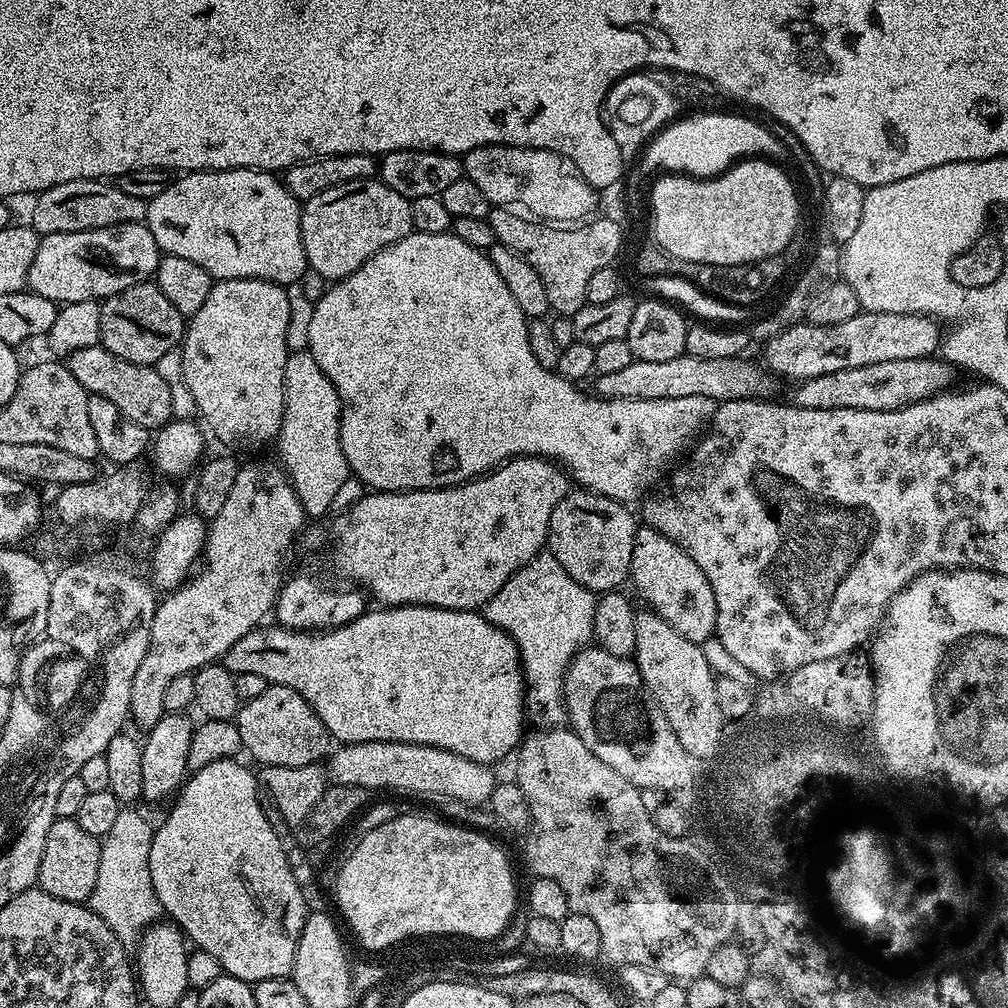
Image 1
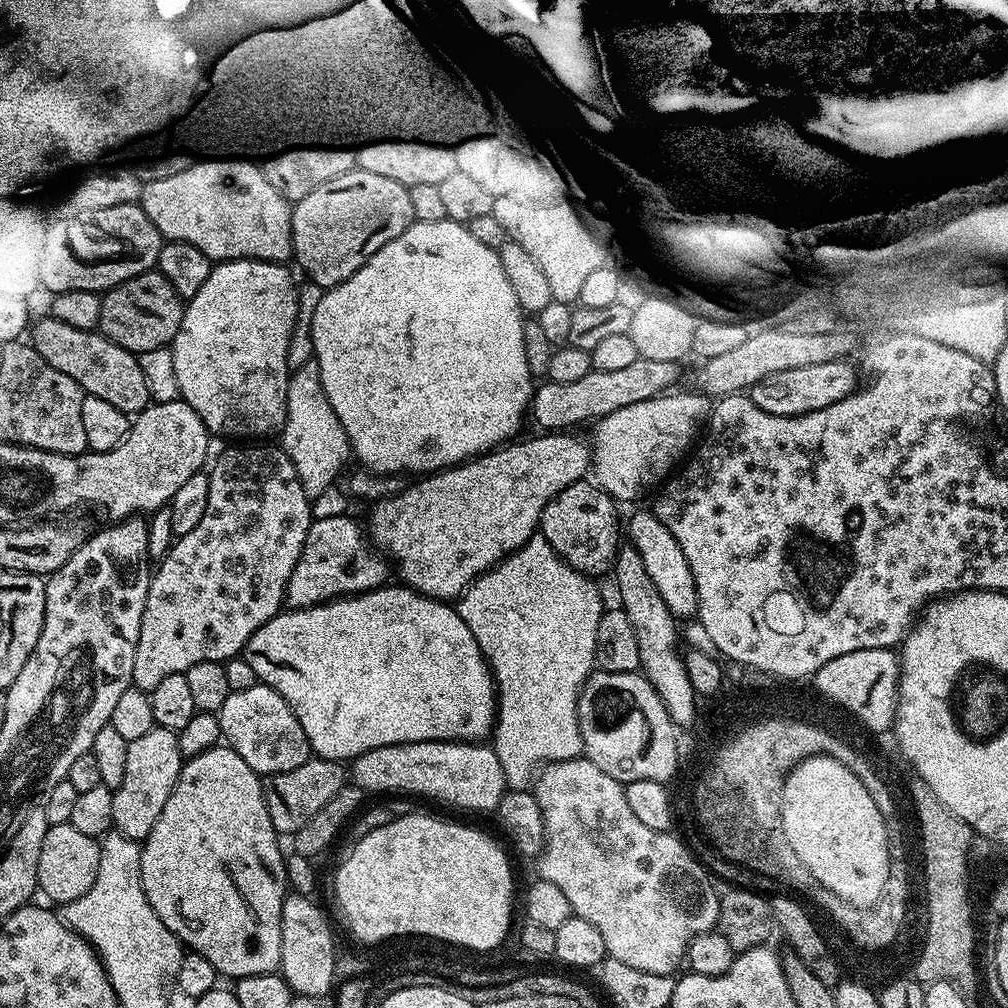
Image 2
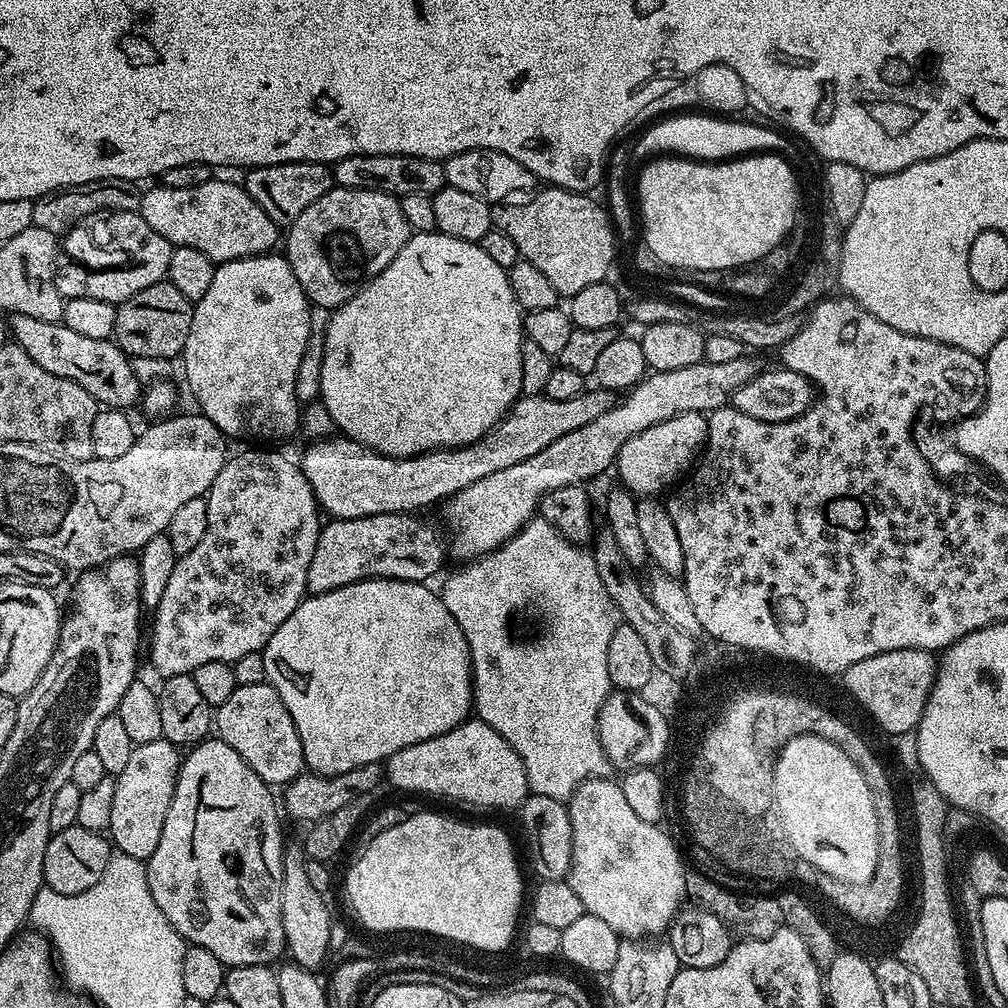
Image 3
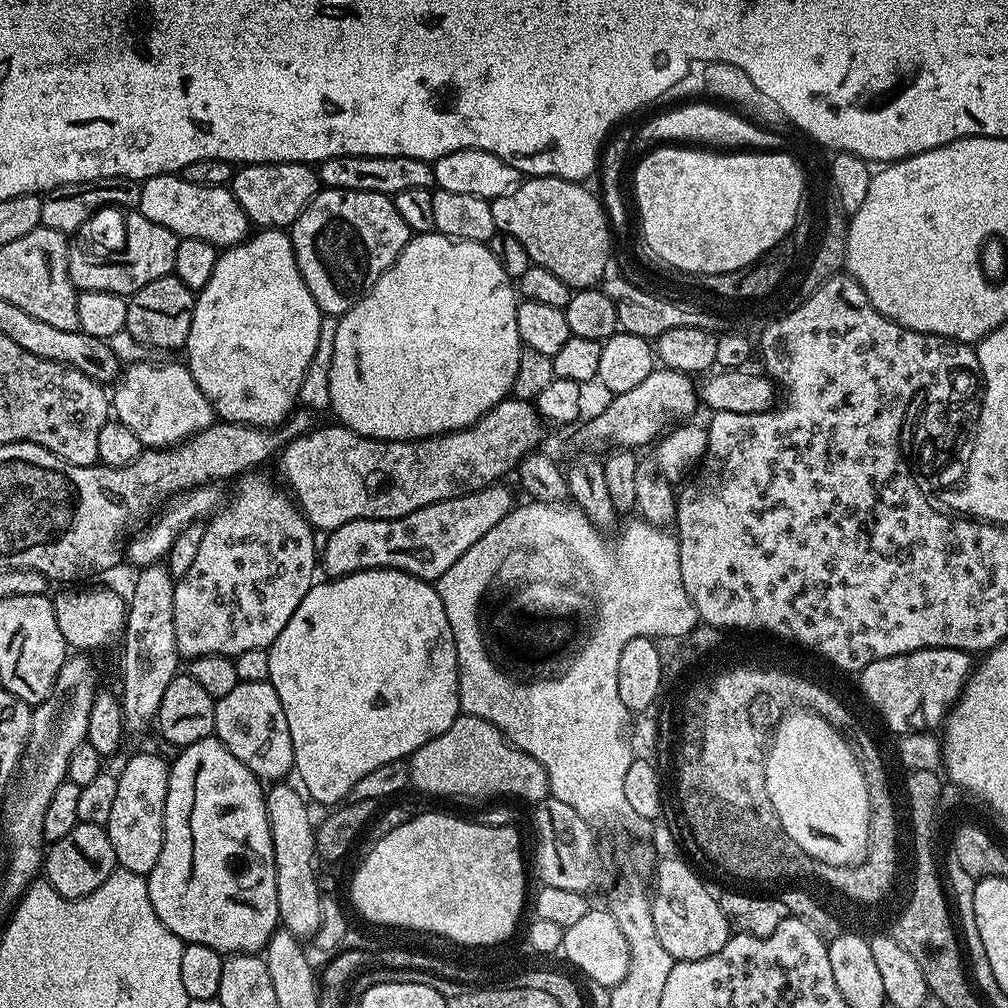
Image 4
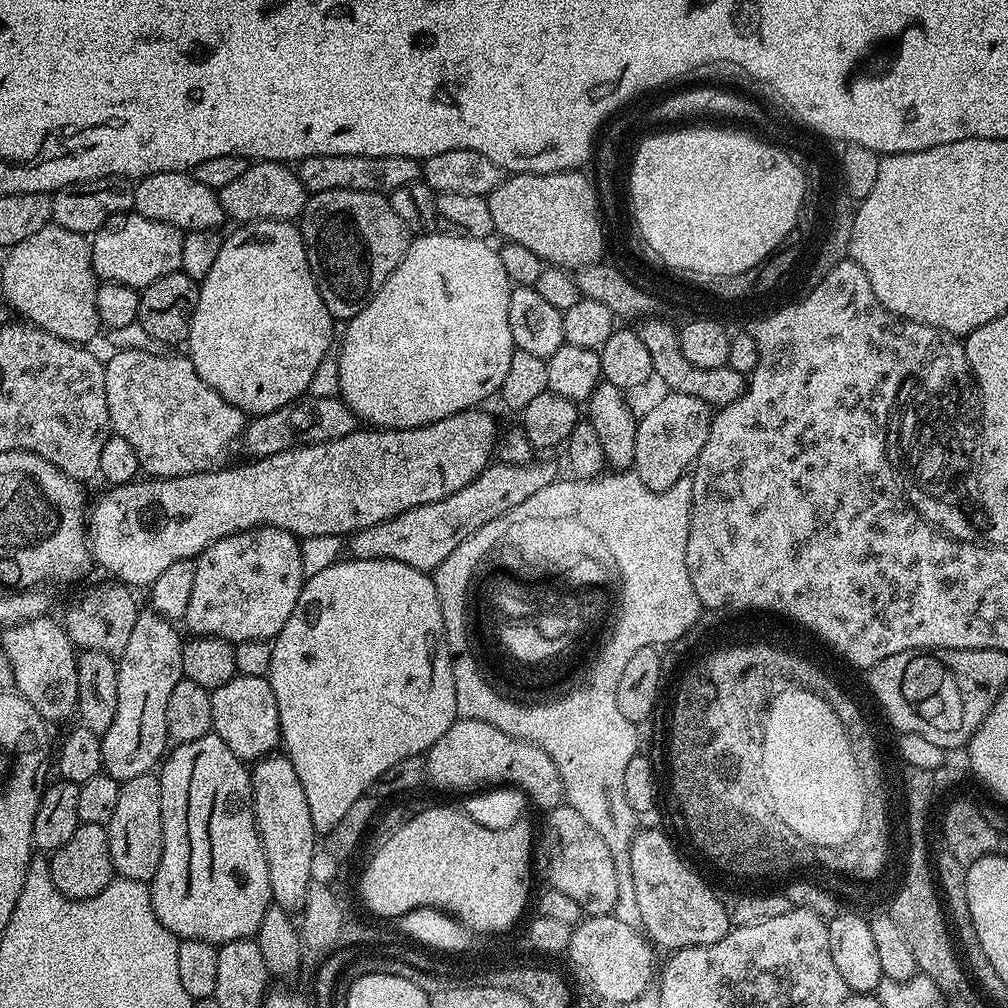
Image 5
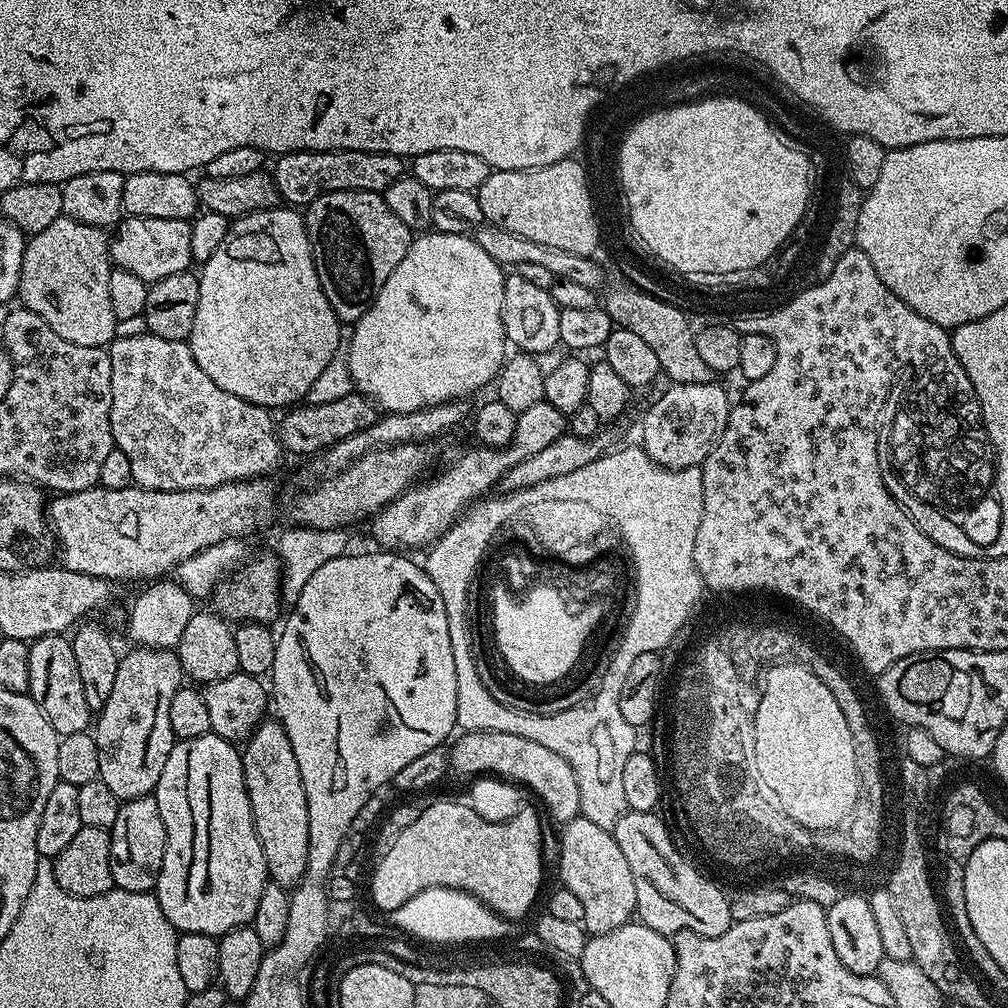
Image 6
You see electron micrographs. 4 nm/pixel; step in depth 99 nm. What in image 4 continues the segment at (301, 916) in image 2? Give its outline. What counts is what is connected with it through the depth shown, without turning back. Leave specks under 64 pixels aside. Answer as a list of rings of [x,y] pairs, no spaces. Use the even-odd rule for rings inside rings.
[[[276,782],[267,789],[264,801],[274,848],[274,882],[278,886],[280,924],[290,934],[312,938],[322,922],[322,895],[316,881],[316,830],[314,820],[308,817],[309,801],[297,792],[288,782]]]

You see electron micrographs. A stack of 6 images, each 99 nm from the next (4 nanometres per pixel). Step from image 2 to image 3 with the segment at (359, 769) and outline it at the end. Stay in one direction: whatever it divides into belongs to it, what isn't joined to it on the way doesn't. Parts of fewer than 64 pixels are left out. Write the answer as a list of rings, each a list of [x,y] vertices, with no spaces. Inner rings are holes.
[[[469,718],[454,730],[426,742],[406,746],[386,761],[386,780],[404,792],[465,800],[476,808],[519,809],[530,795],[524,759],[486,722]]]

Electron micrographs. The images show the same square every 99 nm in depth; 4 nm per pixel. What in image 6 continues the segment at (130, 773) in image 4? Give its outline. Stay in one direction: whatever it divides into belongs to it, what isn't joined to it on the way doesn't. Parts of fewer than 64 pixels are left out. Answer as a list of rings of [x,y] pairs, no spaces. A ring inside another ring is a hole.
[[[155,795],[125,800],[118,810],[118,818],[114,818],[114,826],[110,830],[110,874],[113,885],[131,892],[152,892],[158,882],[158,874],[162,870],[162,858],[166,854],[166,826],[162,822],[162,813],[158,811]]]

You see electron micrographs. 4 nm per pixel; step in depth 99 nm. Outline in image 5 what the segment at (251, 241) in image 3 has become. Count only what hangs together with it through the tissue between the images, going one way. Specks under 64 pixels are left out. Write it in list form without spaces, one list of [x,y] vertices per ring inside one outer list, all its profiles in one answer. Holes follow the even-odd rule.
[[[156,172],[145,176],[133,187],[132,193],[132,208],[139,215],[173,224],[184,232],[219,229],[220,223],[226,220],[219,195],[213,189],[202,186],[195,175],[188,172]]]

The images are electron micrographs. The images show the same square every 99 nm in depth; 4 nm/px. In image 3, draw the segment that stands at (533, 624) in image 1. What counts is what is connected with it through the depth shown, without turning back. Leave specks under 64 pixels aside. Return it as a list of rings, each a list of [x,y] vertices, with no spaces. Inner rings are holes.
[[[533,518],[517,536],[507,540],[501,548],[495,548],[493,552],[488,552],[478,560],[465,563],[457,572],[450,573],[444,580],[442,599],[446,610],[450,610],[454,622],[458,622],[462,634],[466,634],[466,642],[472,659],[472,703],[475,715],[482,722],[486,722],[486,726],[498,730],[498,734],[506,738],[506,742],[510,742],[513,750],[524,759],[529,789],[535,795],[564,802],[575,794],[577,786],[583,780],[607,777],[610,765],[600,745],[596,719],[602,702],[607,698],[608,693],[613,691],[606,666],[606,650],[610,650],[610,638],[622,621],[610,594],[606,594],[606,586],[602,586],[602,578],[598,578],[598,566],[594,562],[591,551],[561,536],[549,520]],[[515,616],[544,616],[544,621],[540,624],[540,633],[533,640],[523,640],[522,637],[515,636],[512,633],[512,619]]]

